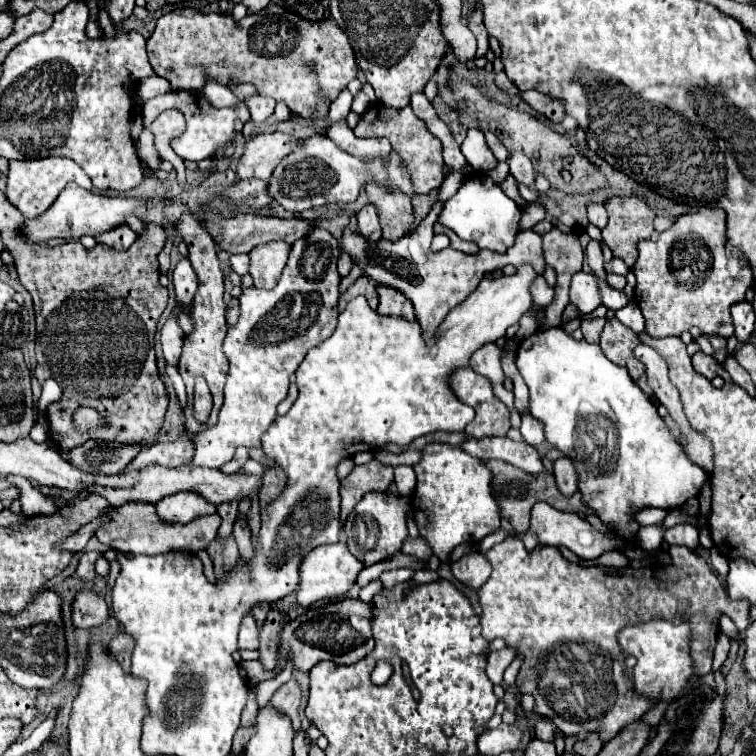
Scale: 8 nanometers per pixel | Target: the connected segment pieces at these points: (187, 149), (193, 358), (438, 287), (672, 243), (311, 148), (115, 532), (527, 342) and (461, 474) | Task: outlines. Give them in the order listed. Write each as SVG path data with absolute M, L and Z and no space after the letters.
M237 84L235 88L235 96L239 100L237 106L229 106L229 108L213 108L203 96L201 92L167 92L163 96L157 96L157 98L151 98L143 104L143 126L149 128L151 122L155 120L157 114L161 114L163 110L167 108L177 108L185 114L187 118L187 130L173 138L171 140L171 148L175 150L177 156L181 156L183 160L193 160L193 162L199 162L199 160L205 160L209 156L215 154L217 148L223 148L227 146L229 142L233 142L235 138L235 120L239 118L241 122L247 122L249 120L249 110L247 110L247 104L245 104L245 98L247 96L255 96L257 94L257 88L253 88L253 84Z
M181 202L167 204L163 208L163 216L165 216L165 220L175 224L179 236L187 244L189 262L191 262L193 270L199 276L199 290L197 290L197 294L193 298L193 312L191 312L191 316L195 318L195 330L189 336L185 336L183 354L181 354L181 360L179 360L179 372L181 372L181 376L185 380L187 392L193 392L197 376L205 378L205 382L207 382L207 386L211 390L211 396L213 396L213 410L211 410L211 416L207 418L207 422L213 424L213 420L217 420L217 412L219 412L221 400L223 400L221 392L223 392L223 384L225 384L225 372L229 370L227 358L221 352L221 344L223 344L223 338L227 334L225 302L223 302L223 296L225 296L223 270L221 270L221 262L217 258L217 246L215 246L213 238L209 236L205 226L195 218L195 214L185 204L181 204Z
M444 203L433 204L427 218L417 226L417 230L397 242L390 242L381 238L377 244L369 244L369 240L363 240L355 234L355 220L351 220L349 228L343 234L341 248L351 254L351 258L365 270L365 276L373 282L381 284L393 284L393 288L401 288L405 296L415 306L415 314L421 320L421 326L425 334L433 334L437 324L447 316L447 312L461 304L481 282L485 272L501 270L505 264L515 264L516 267L522 264L529 264L535 268L537 274L542 275L545 270L543 250L541 250L541 236L533 230L523 230L517 234L515 246L509 248L505 254L493 252L493 250L479 250L475 256L467 256L463 252L457 252L453 248L445 248L441 252L433 252L431 238L433 238L433 222L441 214Z
M703 208L693 214L683 214L675 220L675 224L657 234L651 240L643 240L637 244L639 258L633 266L633 272L637 276L635 286L635 302L643 312L645 318L645 332L651 338L665 338L665 336L681 336L681 332L697 326L705 334L721 334L723 338L729 338L733 334L733 320L729 314L729 308L741 300L745 300L747 288L753 284L753 274L747 264L739 270L737 276L731 276L727 272L727 226L725 226L725 212L721 208Z
M315 134L315 136L305 138L301 146L297 146L291 154L287 154L281 160L281 164L273 170L267 182L267 194L275 202L279 202L285 210L301 214L309 208L325 206L325 202L329 204L355 202L359 190L365 188L365 184L371 178L377 178L383 184L401 188L407 196L415 196L411 188L411 180L405 168L401 166L401 160L397 160L395 152L391 152L385 162L383 160L363 162L363 160L357 160L355 156L349 156L347 152L341 152L341 148L335 146L327 136Z
M129 502L119 508L111 506L101 514L101 520L103 522L95 530L95 538L105 546L135 554L165 554L173 550L197 554L199 550L205 550L207 544L217 536L221 524L219 514L201 516L187 524L161 524L159 520L155 520L155 504L141 504L141 502L135 504Z
M549 328L549 330L543 330L543 332L535 332L533 336L525 338L519 342L519 350L517 350L517 368L521 372L521 376L525 378L525 384L529 388L529 412L535 420L539 420L545 428L545 438L549 444L553 444L557 450L563 452L563 456L567 456L575 470L577 470L577 476L579 476L579 492L581 492L581 502L591 508L603 524L607 524L613 534L621 536L623 540L635 540L637 538L637 530L639 530L639 524L635 522L635 514L643 508L663 508L663 510L673 510L673 508L679 508L681 504L685 504L689 498L695 498L703 486L703 482L707 480L707 474L703 468L699 468L695 462L689 460L685 448L671 436L669 428L665 426L663 418L657 414L657 408L655 404L649 400L647 394L641 392L641 388L631 380L627 368L621 368L621 366L615 366L611 360L607 360L607 356L601 352L601 348L597 344L589 344L585 340L573 340L563 328Z
M427 444L421 462L415 466L417 486L413 492L413 518L419 536L425 538L431 552L445 564L455 546L463 542L479 542L499 530L499 508L491 496L489 470L473 456L465 454L459 446Z

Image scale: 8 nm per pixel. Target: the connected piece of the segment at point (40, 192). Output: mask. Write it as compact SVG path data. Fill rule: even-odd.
M49 156L49 158L33 158L33 160L11 160L9 180L7 180L7 198L25 218L39 216L41 212L45 212L45 208L49 208L49 204L53 204L53 200L69 182L75 182L85 190L93 188L89 176L71 158Z

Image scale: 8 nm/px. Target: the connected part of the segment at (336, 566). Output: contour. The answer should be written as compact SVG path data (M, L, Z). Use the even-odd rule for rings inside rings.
M337 542L337 544L327 544L321 548L315 548L305 556L301 564L301 584L297 588L297 602L303 608L309 608L311 604L319 600L329 600L329 598L341 598L353 584L357 574L361 572L363 564L349 552L347 544Z

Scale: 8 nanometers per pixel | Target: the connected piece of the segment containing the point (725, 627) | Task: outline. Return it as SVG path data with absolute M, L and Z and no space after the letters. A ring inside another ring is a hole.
M720 616L719 618L719 625L722 632L732 638L733 640L737 641L739 631L733 621L728 616Z

